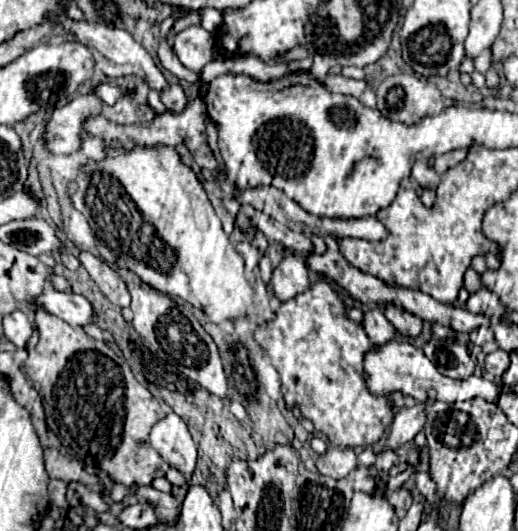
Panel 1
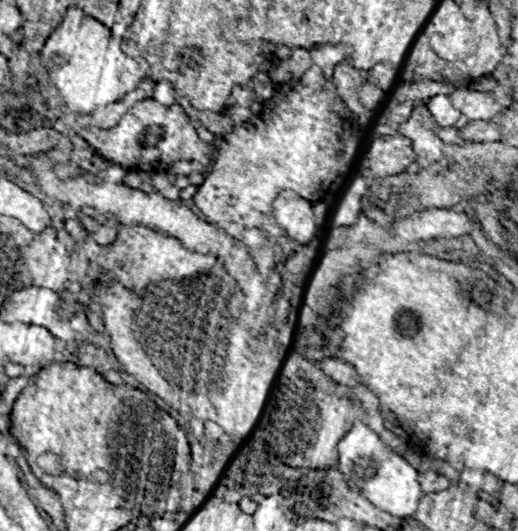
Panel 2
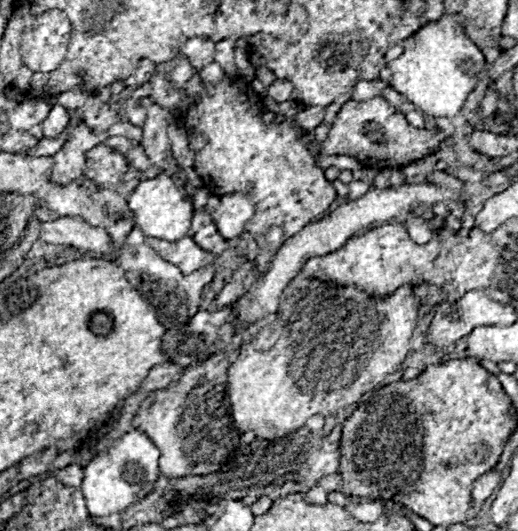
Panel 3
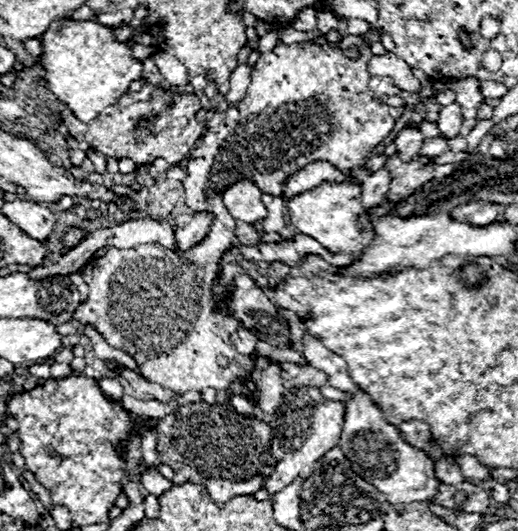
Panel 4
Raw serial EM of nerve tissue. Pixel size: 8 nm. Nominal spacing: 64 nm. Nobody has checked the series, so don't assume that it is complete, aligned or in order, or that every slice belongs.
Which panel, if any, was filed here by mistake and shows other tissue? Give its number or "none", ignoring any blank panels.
1

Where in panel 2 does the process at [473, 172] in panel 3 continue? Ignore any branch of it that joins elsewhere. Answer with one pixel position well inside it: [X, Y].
[66, 170]

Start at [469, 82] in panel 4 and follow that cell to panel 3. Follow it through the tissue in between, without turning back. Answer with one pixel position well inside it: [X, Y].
[57, 120]

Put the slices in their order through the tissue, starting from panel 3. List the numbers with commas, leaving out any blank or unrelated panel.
3, 2, 4

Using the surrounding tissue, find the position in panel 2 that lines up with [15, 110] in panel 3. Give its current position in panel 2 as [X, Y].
[484, 99]

